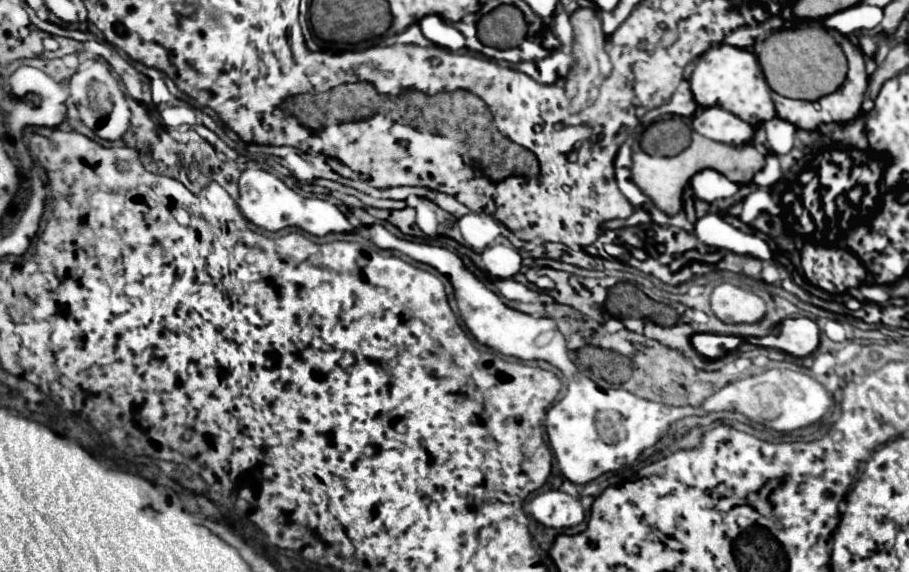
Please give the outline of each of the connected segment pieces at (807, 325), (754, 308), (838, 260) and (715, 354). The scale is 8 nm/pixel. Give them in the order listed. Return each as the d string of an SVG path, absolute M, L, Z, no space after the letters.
M786 318L778 324L778 330L772 330L764 338L748 338L746 342L764 346L764 348L776 348L782 352L788 352L792 356L804 358L816 352L820 344L820 330L816 322L810 318Z
M720 284L712 292L712 312L726 324L754 324L764 318L766 304L748 290Z
M804 244L802 248L804 276L830 294L842 294L866 280L866 268L860 260L840 248L822 248Z
M696 334L692 338L694 350L700 356L708 358L708 360L718 360L718 358L726 356L726 350L734 352L742 344L744 344L742 338L738 338L738 336L722 336L722 334Z

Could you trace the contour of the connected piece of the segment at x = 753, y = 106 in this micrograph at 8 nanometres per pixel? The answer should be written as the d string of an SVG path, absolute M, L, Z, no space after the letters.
M728 44L712 46L702 54L696 62L694 72L690 74L690 90L694 94L694 100L698 106L720 106L724 110L730 110L734 116L742 118L744 122L750 122L752 126L760 126L776 116L774 102L770 98L770 88L764 80L762 68L756 60L756 56L748 50L734 48Z

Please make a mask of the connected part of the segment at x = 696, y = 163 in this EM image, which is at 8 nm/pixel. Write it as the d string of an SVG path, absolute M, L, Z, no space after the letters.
M692 132L692 144L674 158L664 156L648 156L646 152L634 152L632 154L632 182L668 216L674 216L682 208L682 190L690 182L690 178L696 172L702 172L706 168L712 168L720 174L724 174L734 184L750 184L754 174L764 168L764 154L756 150L752 144L746 146L726 146L722 142L714 142L708 138L702 138L698 132Z

